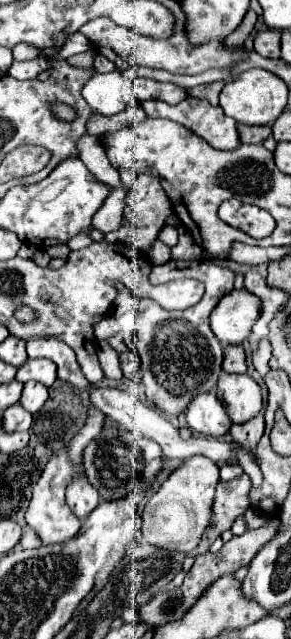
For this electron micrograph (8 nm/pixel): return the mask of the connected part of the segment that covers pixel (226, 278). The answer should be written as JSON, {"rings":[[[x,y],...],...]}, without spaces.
{"rings":[[[171,260],[167,264],[153,266],[153,270],[149,274],[151,284],[161,284],[161,282],[179,280],[179,278],[195,278],[205,284],[205,294],[195,306],[181,310],[181,312],[179,310],[169,312],[169,310],[161,308],[157,302],[153,302],[151,298],[141,298],[139,308],[137,308],[137,320],[133,322],[133,328],[127,328],[127,330],[131,330],[131,334],[135,334],[133,348],[137,350],[139,358],[141,358],[141,376],[143,376],[141,384],[145,388],[145,396],[157,410],[163,410],[169,416],[179,416],[181,412],[185,412],[187,404],[199,392],[213,392],[217,388],[217,378],[219,378],[221,362],[223,362],[223,348],[209,328],[209,314],[217,306],[217,302],[233,290],[233,282],[235,282],[235,274],[229,268],[223,268],[219,264],[209,264],[209,260],[195,260],[195,262]]]}

